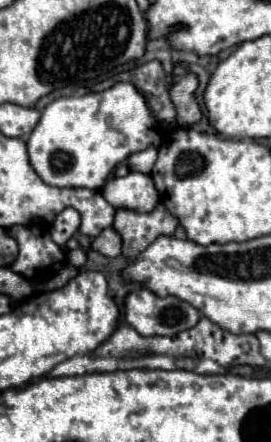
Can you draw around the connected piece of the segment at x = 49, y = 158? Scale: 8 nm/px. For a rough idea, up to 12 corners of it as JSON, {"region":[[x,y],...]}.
{"region":[[130,82],[50,102],[28,138],[50,186],[100,190],[160,124]]}

